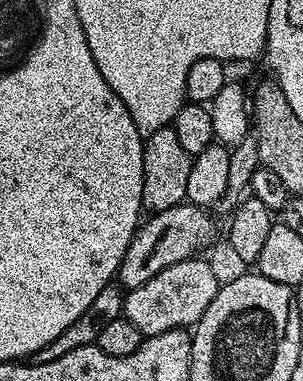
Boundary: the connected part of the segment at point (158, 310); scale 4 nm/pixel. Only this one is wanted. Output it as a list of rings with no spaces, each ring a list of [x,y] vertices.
[[[202,257],[185,259],[176,265],[168,265],[168,269],[160,269],[160,273],[148,277],[144,285],[126,291],[122,313],[144,337],[168,333],[177,327],[190,329],[200,321],[200,317],[204,317],[204,309],[212,305],[212,297],[216,297],[219,286],[220,278]]]

